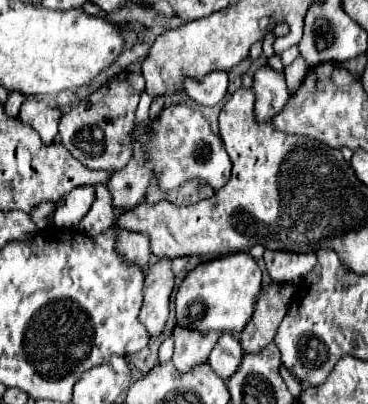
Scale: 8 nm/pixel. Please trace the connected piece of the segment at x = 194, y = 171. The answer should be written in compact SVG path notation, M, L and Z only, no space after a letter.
M182 103L168 105L160 111L156 119L150 119L148 127L150 127L150 133L146 143L140 143L134 133L130 135L134 153L128 165L120 171L114 171L104 183L112 195L112 203L116 209L122 209L122 211L134 209L136 205L144 203L148 189L152 185L152 179L156 179L158 189L162 193L170 193L172 189L178 189L188 179L202 181L216 191L226 185L232 169L230 157L224 151L222 139L210 129L208 119L202 115L198 107L190 107Z

